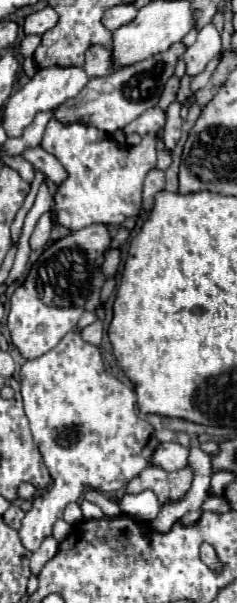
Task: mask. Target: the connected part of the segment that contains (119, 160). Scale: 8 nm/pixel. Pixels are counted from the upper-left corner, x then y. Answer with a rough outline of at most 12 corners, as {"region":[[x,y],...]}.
{"region":[[50,119],[40,143],[68,171],[56,215],[70,231],[142,209],[156,135],[120,149]]}

